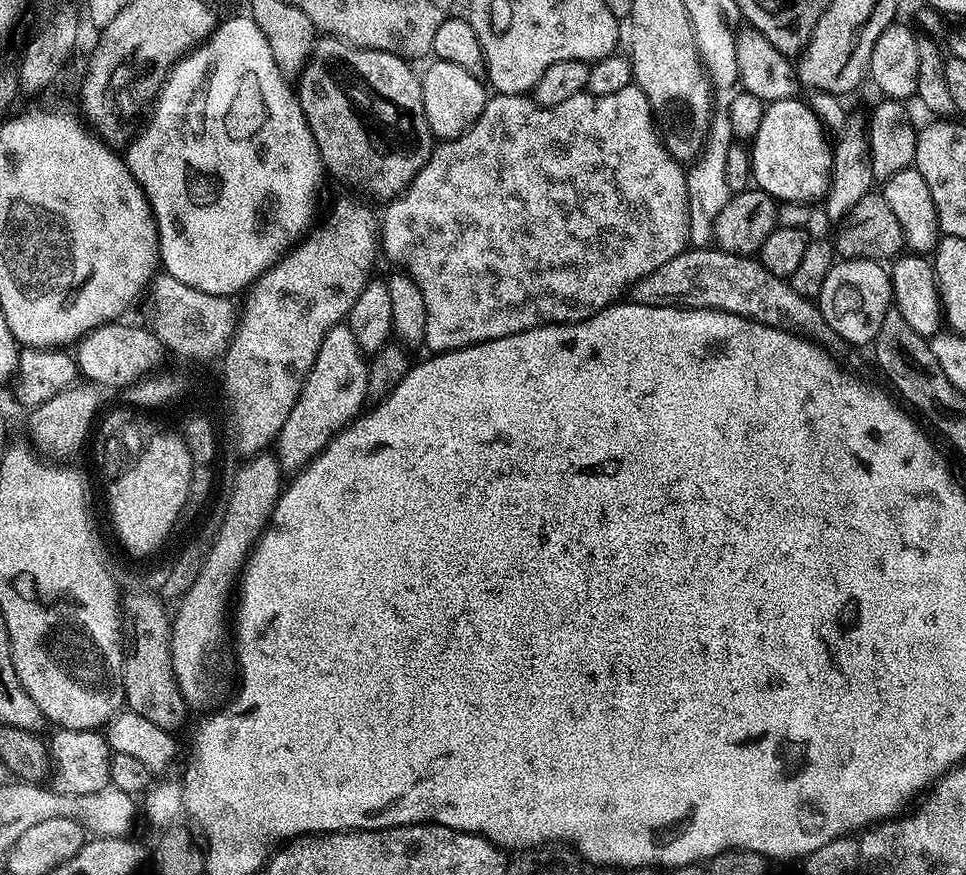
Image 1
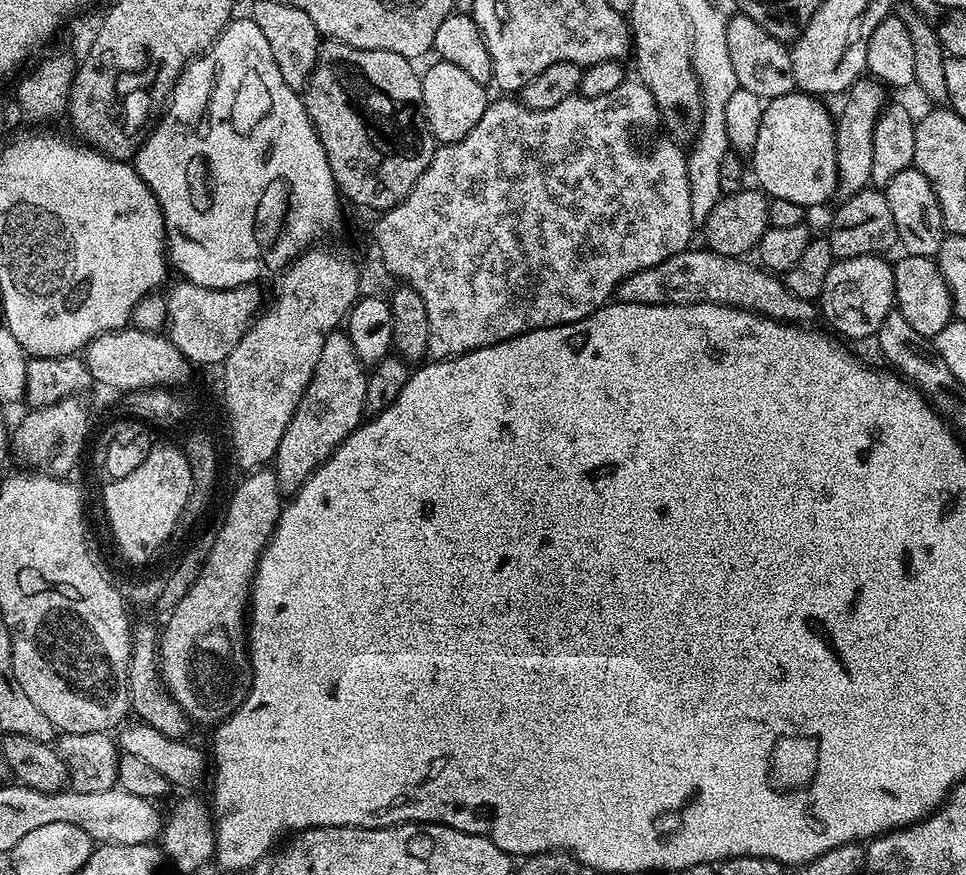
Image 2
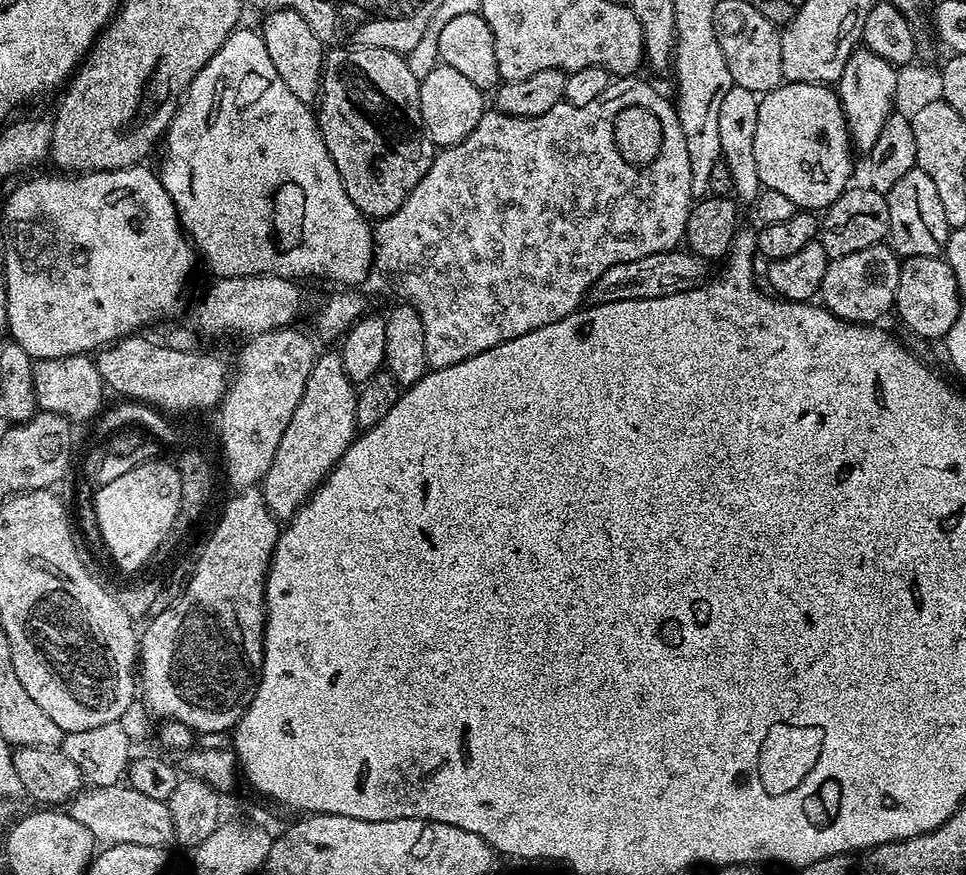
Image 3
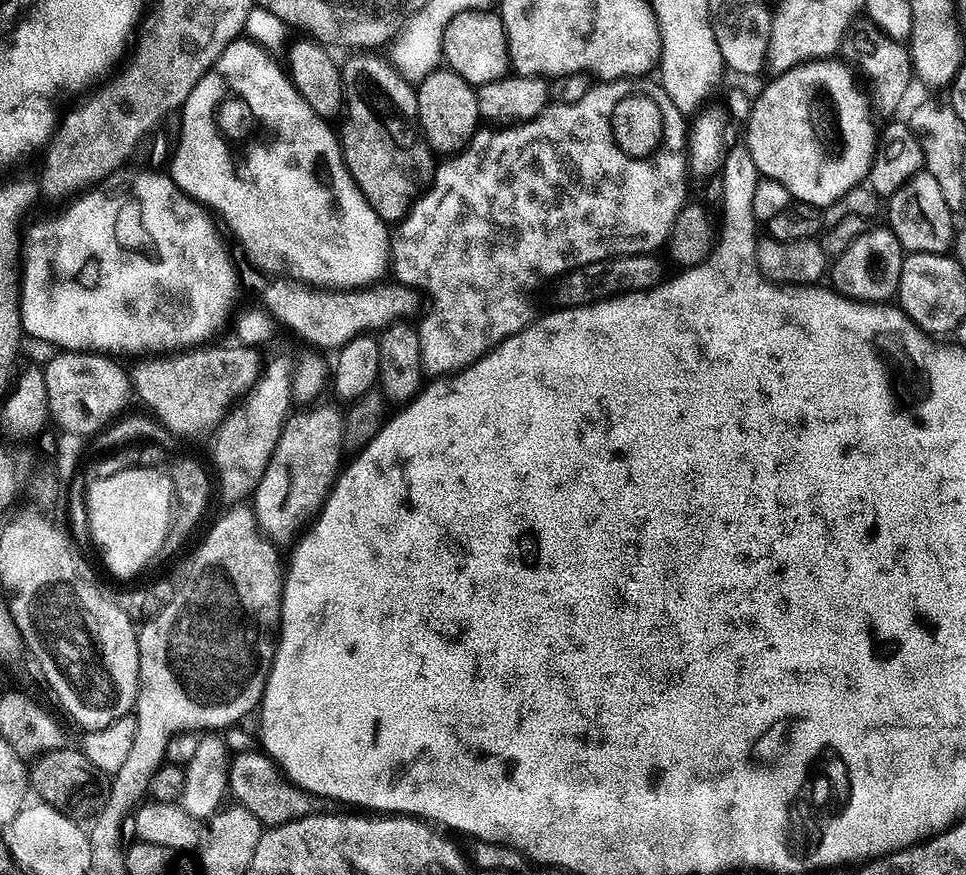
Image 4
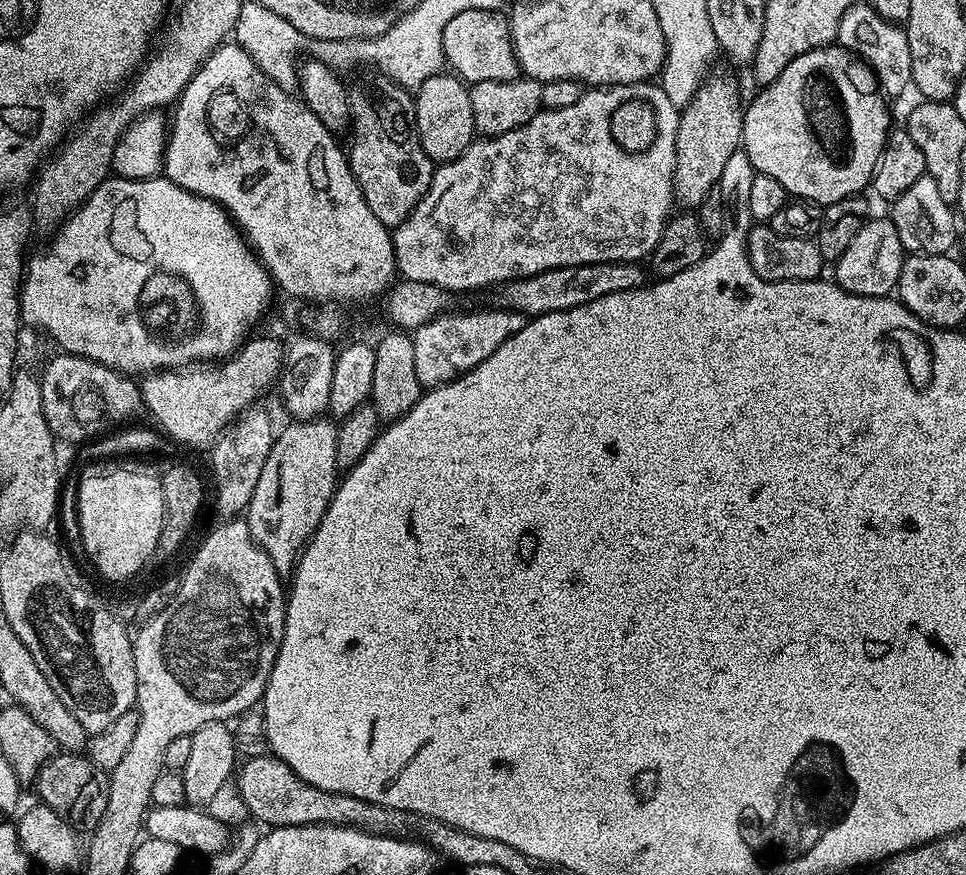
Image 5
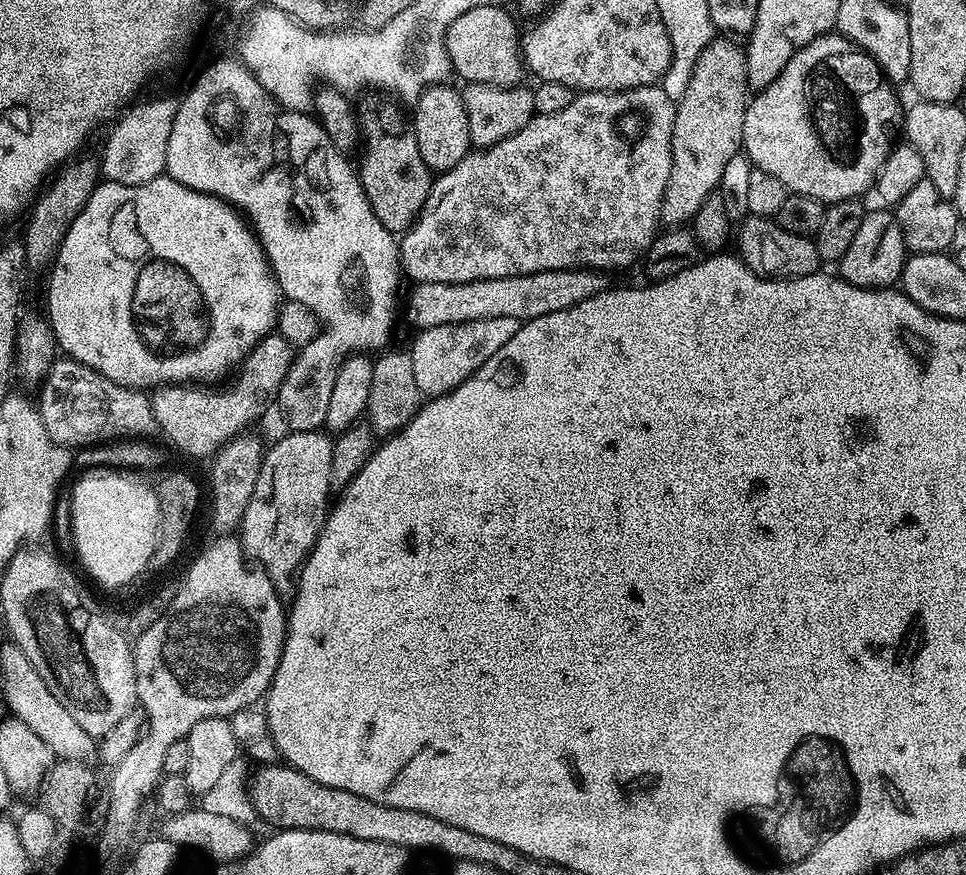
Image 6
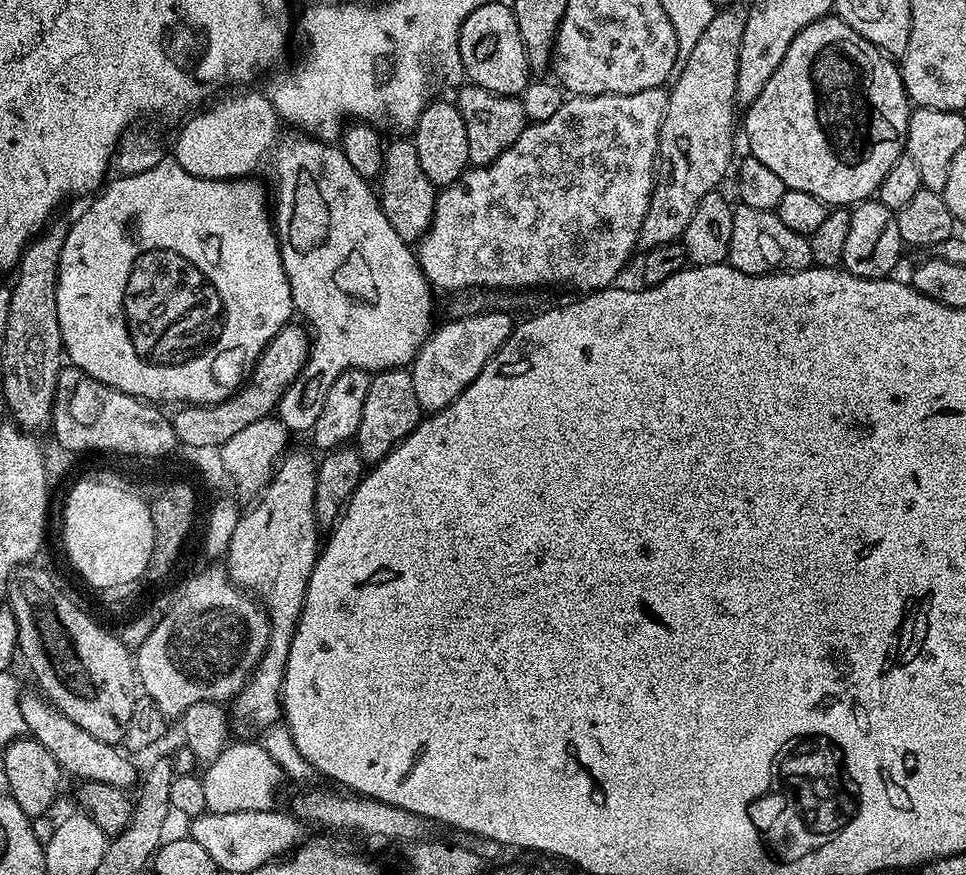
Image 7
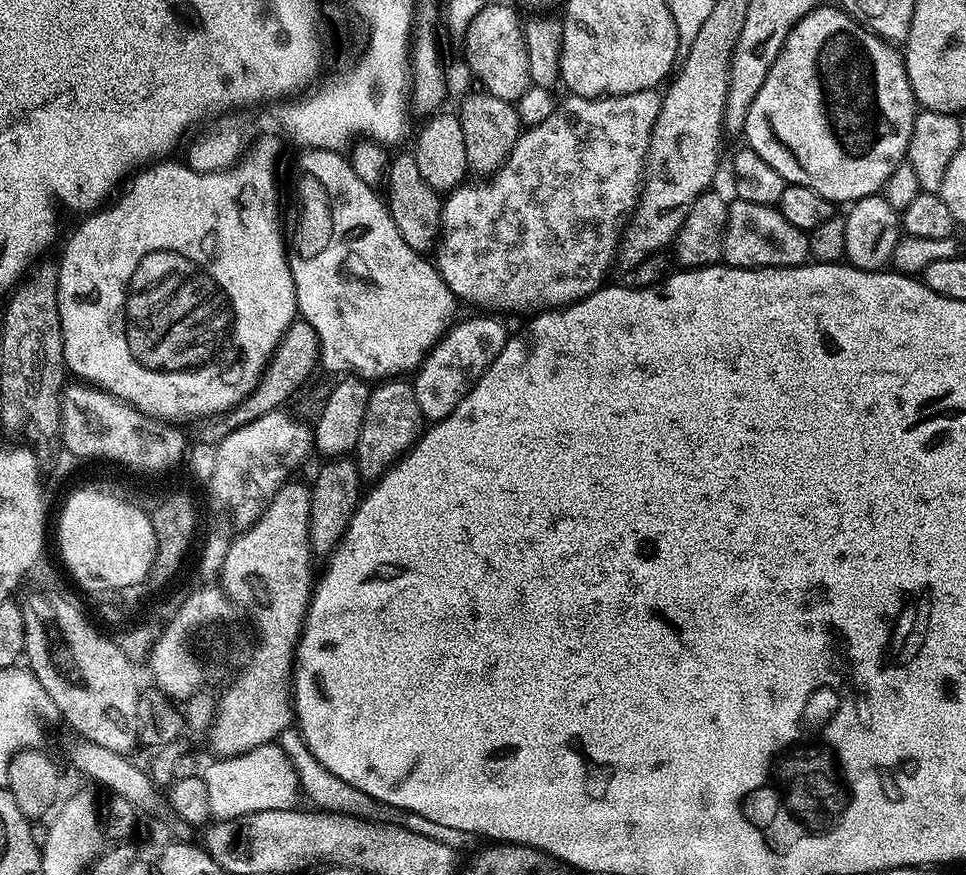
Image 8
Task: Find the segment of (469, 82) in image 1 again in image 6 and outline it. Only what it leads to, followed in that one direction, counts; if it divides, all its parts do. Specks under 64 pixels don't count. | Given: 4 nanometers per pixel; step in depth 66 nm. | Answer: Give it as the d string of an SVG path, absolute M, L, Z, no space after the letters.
M447 83L425 87L418 95L421 96L416 100L416 109L410 112L410 123L414 130L414 138L418 142L418 154L422 158L422 162L426 162L428 169L436 174L449 172L454 166L458 166L458 162L462 162L462 158L467 156L472 148L470 126L466 122L466 106L462 102L460 92L448 87Z

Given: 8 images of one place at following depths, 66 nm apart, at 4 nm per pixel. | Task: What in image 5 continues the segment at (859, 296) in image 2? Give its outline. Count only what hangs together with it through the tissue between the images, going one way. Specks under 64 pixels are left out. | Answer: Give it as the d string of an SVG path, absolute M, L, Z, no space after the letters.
M891 218L865 220L862 230L846 246L846 254L834 261L836 268L835 283L855 296L886 296L896 292L896 283L902 274L905 250L902 238L898 238L898 230L894 230Z

